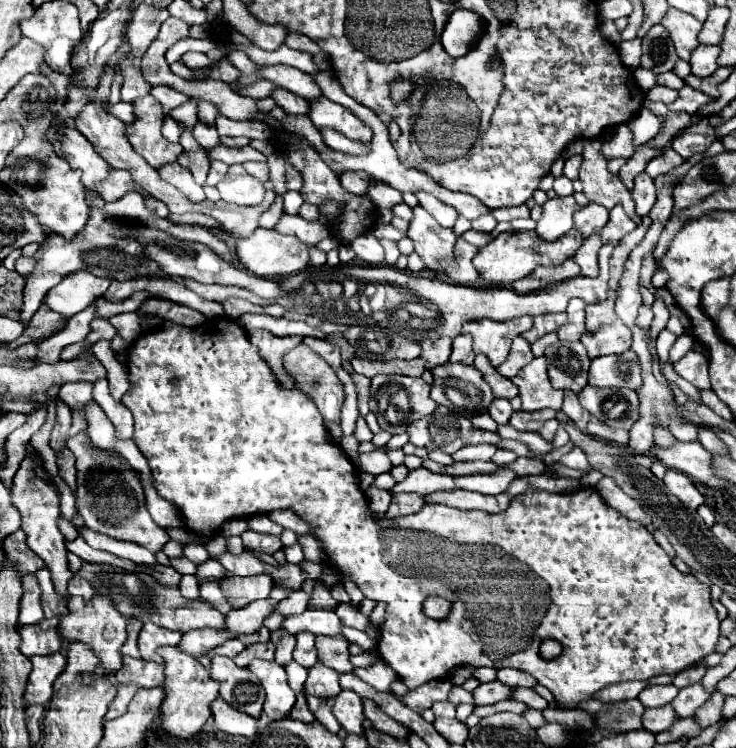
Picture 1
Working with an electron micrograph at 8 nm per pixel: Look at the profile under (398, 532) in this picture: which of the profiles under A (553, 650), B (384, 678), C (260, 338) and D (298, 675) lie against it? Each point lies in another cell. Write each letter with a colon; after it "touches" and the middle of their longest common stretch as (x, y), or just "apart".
A: touches (552, 639)
B: touches (390, 667)
C: touches (266, 362)
D: apart

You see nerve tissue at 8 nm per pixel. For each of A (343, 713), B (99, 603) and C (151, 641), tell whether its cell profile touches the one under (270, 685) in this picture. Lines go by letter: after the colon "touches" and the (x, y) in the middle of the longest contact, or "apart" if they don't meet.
A: apart
B: apart
C: apart

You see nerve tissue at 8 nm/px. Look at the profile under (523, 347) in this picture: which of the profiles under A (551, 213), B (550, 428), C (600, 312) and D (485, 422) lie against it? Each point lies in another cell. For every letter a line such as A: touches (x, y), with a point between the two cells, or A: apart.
A: apart
B: apart
C: apart
D: apart

